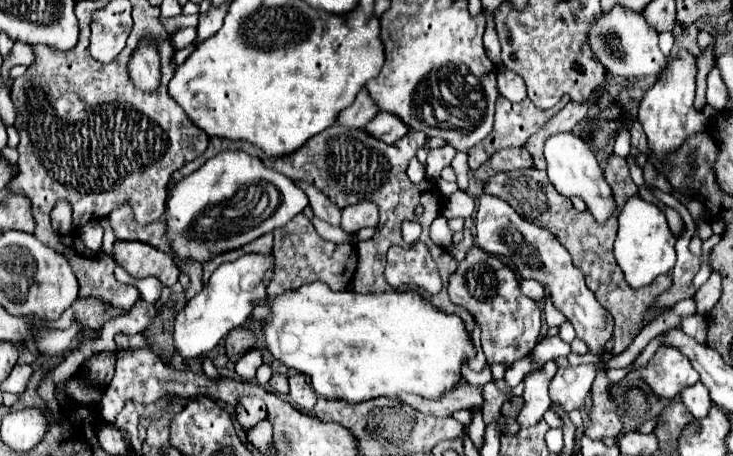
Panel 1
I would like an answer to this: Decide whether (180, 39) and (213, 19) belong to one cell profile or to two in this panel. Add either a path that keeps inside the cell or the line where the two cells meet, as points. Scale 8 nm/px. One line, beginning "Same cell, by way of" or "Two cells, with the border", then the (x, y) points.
Two cells, with the border (194, 42), (197, 38), (197, 28), (195, 25)

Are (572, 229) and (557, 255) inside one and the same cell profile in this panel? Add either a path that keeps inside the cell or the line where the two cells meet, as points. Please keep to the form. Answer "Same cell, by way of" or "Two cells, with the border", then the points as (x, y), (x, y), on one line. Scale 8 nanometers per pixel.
Two cells, with the border (518, 214), (523, 219), (548, 229), (557, 237), (561, 245), (564, 245), (569, 250), (575, 267), (581, 270), (587, 282), (587, 287), (595, 295)

